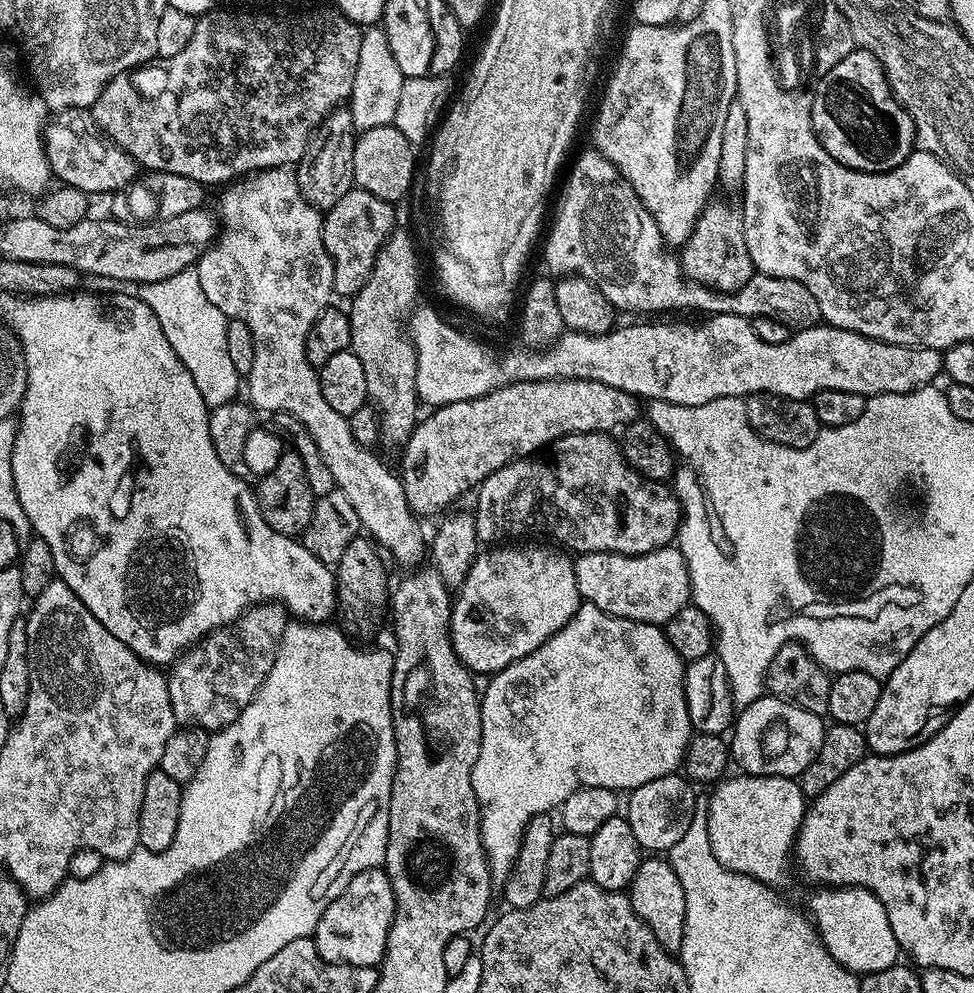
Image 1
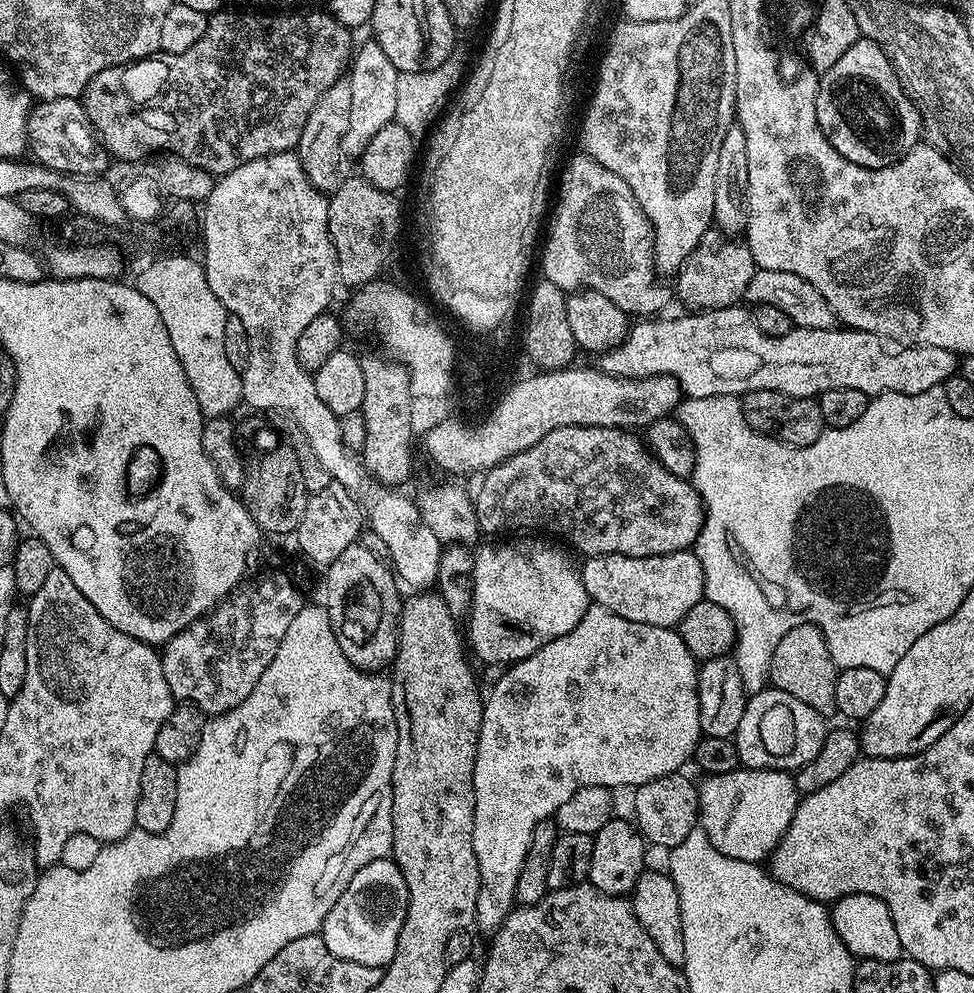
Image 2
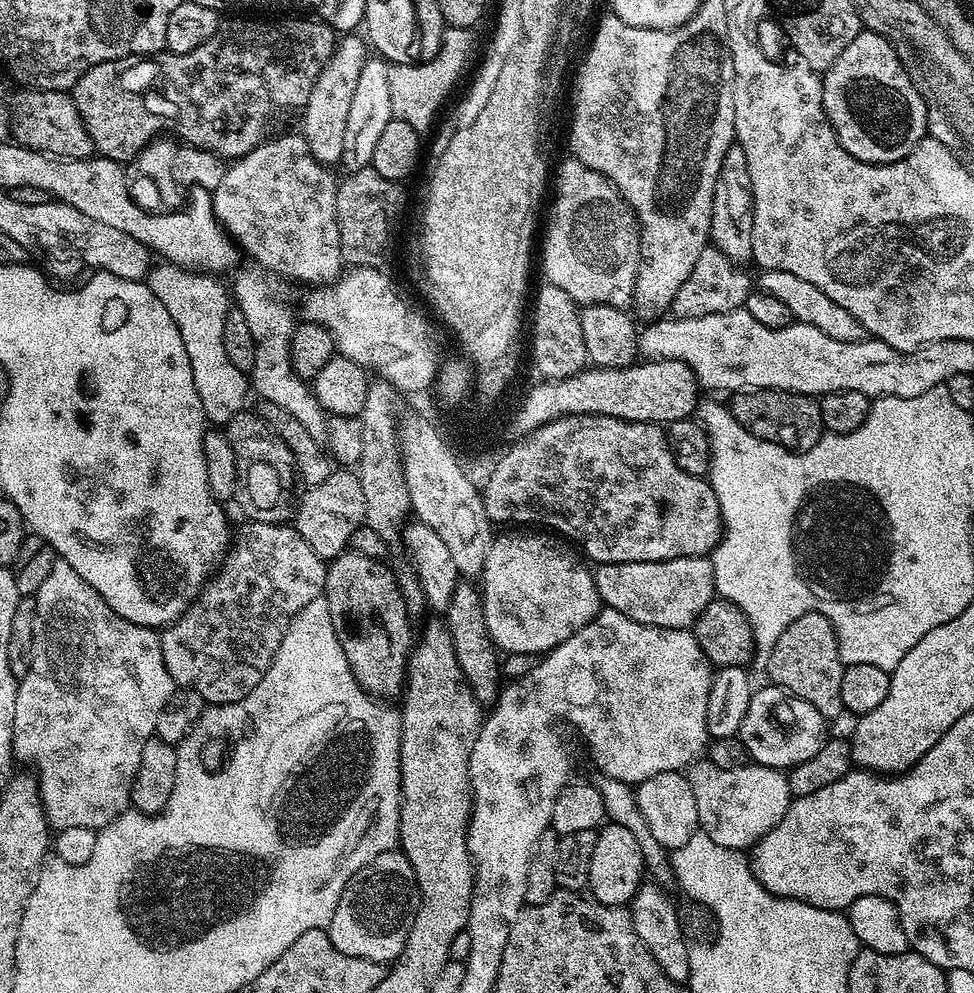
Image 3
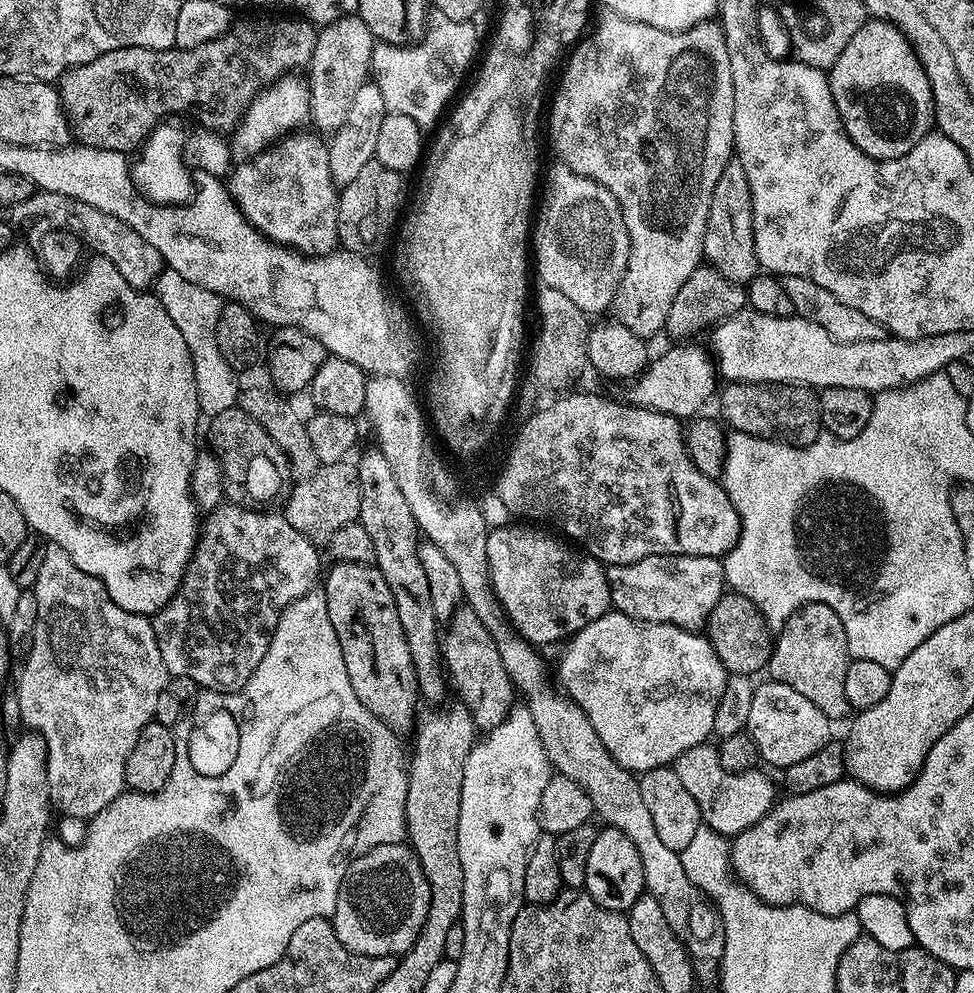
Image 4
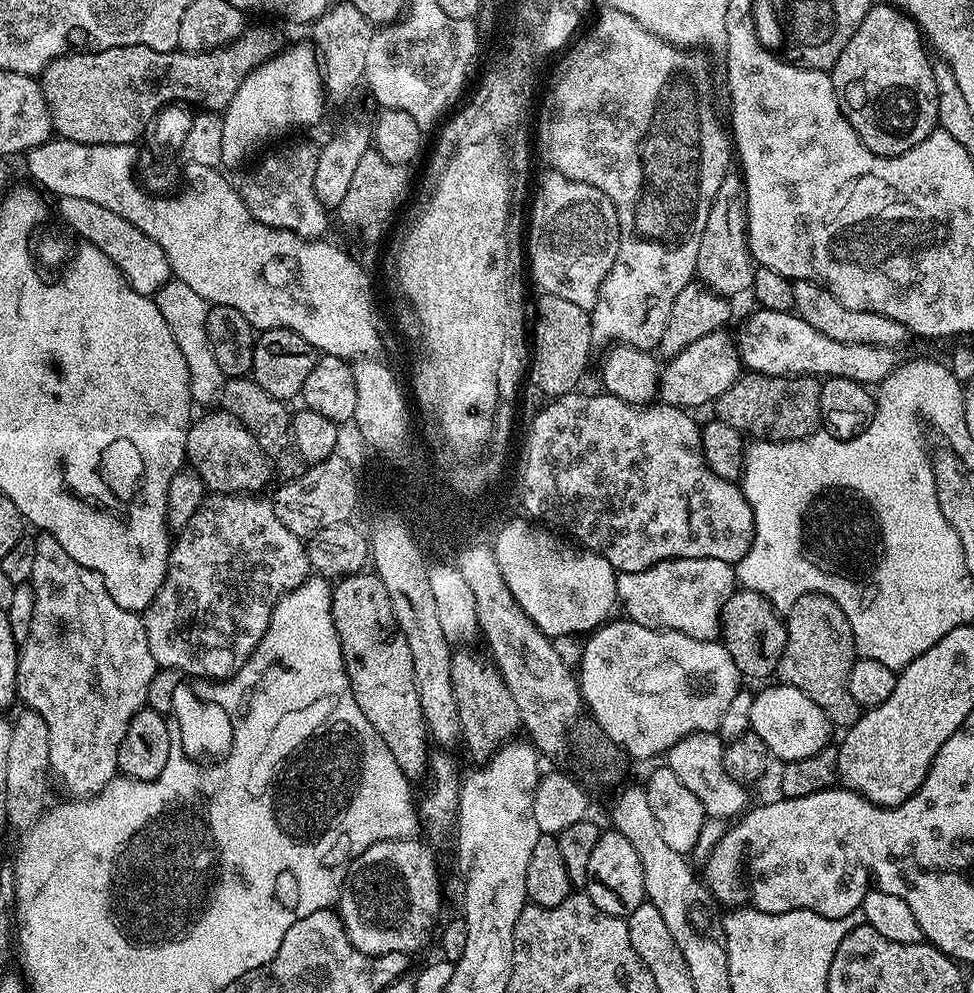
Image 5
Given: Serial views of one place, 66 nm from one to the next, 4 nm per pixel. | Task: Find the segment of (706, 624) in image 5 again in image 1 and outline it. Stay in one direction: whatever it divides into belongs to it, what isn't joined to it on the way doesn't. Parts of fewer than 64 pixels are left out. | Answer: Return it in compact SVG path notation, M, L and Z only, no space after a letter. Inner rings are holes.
M676 546L659 548L641 556L623 556L617 552L585 552L575 557L574 578L578 582L583 603L598 606L598 610L608 612L611 616L661 626L667 625L668 620L678 614L678 610L689 607L692 594L686 558L682 558L679 547Z

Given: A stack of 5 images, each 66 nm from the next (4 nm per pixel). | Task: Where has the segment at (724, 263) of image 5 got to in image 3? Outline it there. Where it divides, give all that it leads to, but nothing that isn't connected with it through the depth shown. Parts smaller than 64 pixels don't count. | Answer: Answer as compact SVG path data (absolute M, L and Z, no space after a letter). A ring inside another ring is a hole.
M732 143L722 158L718 178L714 182L714 202L712 203L712 231L710 240L715 248L722 250L726 258L736 264L747 265L752 260L754 246L754 210L752 209L752 190L750 188L750 170L746 170L746 153L738 143Z

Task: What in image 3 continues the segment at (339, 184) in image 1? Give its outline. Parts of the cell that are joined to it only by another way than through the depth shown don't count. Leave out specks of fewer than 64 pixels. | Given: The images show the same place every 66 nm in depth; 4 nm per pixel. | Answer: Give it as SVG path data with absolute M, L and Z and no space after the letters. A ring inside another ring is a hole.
M341 35L314 82L310 98L304 103L302 135L306 146L310 146L310 154L314 154L314 158L322 165L340 164L342 146L346 142L346 118L350 114L350 102L354 98L358 73L368 59L370 59L369 45L359 35Z

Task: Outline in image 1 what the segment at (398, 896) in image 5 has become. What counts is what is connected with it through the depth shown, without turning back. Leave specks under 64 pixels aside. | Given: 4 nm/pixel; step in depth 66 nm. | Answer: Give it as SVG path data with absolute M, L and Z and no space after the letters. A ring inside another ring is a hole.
M383 867L368 868L365 872L359 872L354 878L350 878L350 886L326 906L322 918L318 922L314 939L318 954L326 962L331 964L353 964L354 966L366 966L376 968L384 958L384 951L388 945L390 926L396 917L396 895L394 886L390 886L390 878L384 872Z

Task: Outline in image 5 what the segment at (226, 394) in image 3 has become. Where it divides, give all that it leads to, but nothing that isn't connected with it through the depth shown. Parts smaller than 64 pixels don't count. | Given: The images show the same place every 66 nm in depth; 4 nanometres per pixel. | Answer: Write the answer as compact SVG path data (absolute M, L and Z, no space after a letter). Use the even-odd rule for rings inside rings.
M175 278L167 280L156 291L155 302L158 310L162 310L162 318L166 318L166 326L170 326L170 334L174 334L174 342L178 342L178 350L186 358L190 370L190 388L192 399L197 405L212 404L221 399L226 387L226 377L222 366L214 362L214 350L210 346L210 338L206 332L206 322L210 305L202 298L202 294L195 292L186 282Z

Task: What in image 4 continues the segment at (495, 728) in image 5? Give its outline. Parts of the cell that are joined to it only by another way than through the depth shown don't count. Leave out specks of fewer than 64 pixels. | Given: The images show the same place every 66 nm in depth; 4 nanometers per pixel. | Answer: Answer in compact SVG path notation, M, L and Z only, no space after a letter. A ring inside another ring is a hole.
M461 606L452 613L448 628L442 636L442 662L446 667L447 673L456 682L456 690L460 694L458 696L459 703L466 705L470 710L470 714L474 718L477 729L487 730L498 726L506 718L506 714L514 707L514 689L510 674L506 674L506 666L502 666L502 654L498 654L498 646L494 642L494 638L490 634L490 630L486 630L486 626L482 626L482 618L478 618L478 614L472 608Z

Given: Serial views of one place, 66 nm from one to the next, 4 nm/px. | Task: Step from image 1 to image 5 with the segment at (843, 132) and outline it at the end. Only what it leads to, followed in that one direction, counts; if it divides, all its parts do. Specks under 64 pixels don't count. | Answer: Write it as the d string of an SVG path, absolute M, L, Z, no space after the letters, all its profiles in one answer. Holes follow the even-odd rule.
M873 3L866 18L854 30L846 50L838 54L838 62L830 69L834 90L838 94L838 106L842 114L854 126L862 142L879 156L897 156L922 142L938 127L938 86L935 85L933 61L928 61L929 49L921 28L907 12L888 4Z

